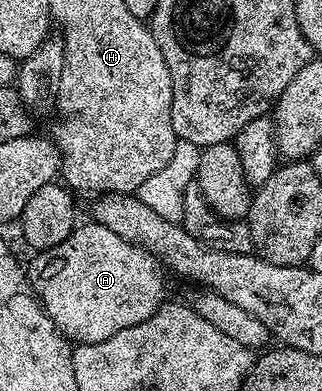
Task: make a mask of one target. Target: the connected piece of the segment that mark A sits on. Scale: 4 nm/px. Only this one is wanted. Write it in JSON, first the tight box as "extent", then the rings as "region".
{"extent":[27,220,166,344],"region":[[[92,220],[86,222],[86,226],[74,226],[71,236],[67,236],[63,244],[34,253],[33,263],[27,266],[37,301],[47,316],[51,316],[61,335],[73,344],[95,344],[99,340],[107,340],[107,336],[115,336],[115,332],[123,332],[123,328],[143,324],[143,320],[151,317],[166,301],[165,278],[161,275],[163,267],[154,254],[123,240],[123,236],[115,236],[115,232],[111,232],[111,228],[103,228],[103,224]]]}

